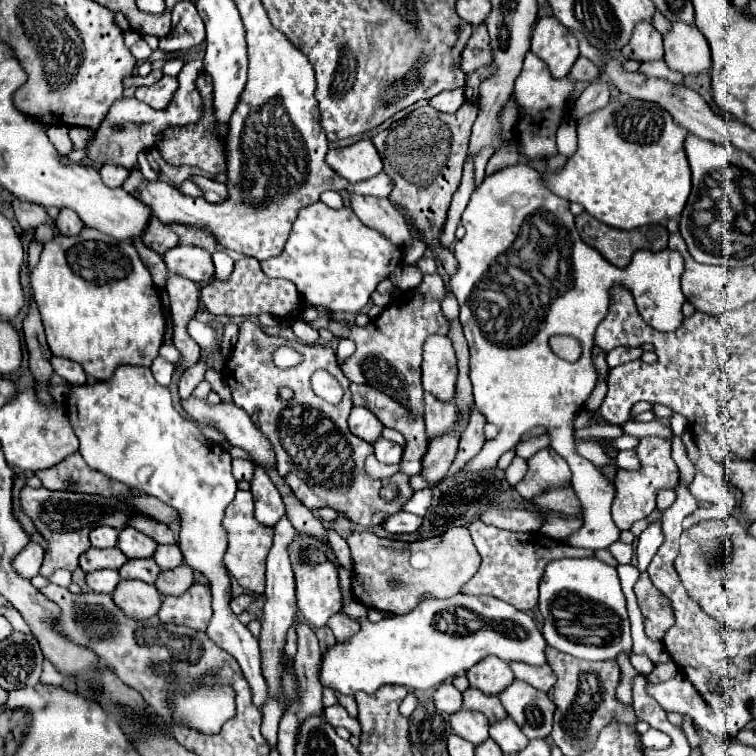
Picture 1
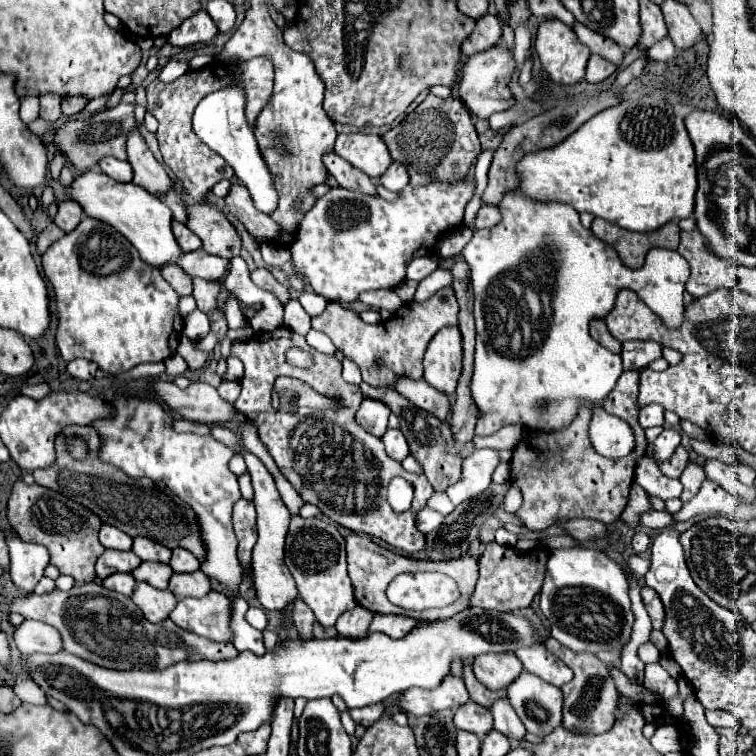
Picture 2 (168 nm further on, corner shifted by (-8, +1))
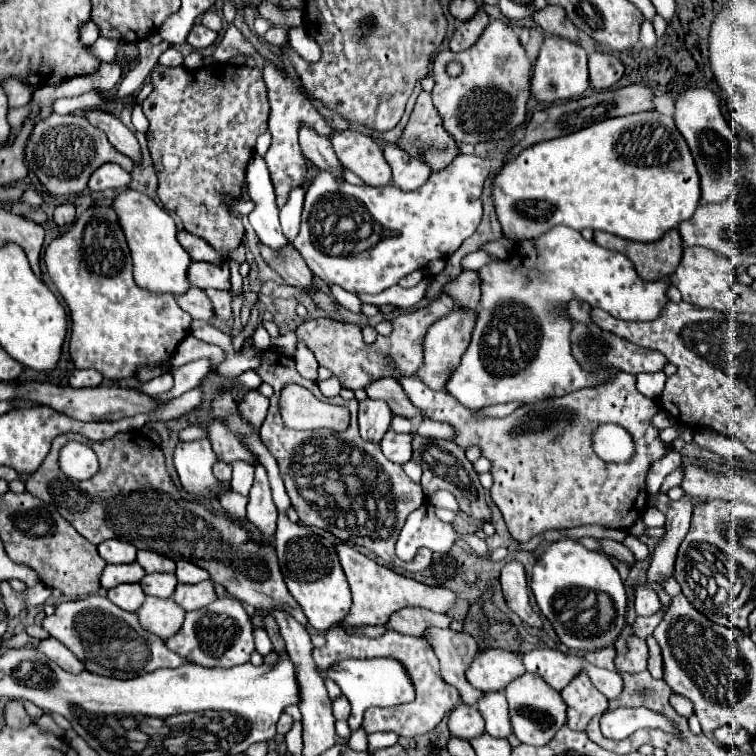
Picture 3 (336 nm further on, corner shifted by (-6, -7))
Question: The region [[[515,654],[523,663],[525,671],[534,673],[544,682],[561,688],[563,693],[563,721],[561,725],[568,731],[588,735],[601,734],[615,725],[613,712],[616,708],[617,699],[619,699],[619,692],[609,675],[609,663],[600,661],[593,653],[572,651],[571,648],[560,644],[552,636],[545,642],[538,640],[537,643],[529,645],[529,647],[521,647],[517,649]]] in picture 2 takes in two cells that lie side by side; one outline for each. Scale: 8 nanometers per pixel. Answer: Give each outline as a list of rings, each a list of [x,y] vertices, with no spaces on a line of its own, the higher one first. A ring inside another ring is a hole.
[[[552,636],[545,641],[545,646],[548,648],[548,652],[558,657],[558,659],[561,659],[572,672],[570,682],[564,683],[564,685],[561,686],[563,693],[563,721],[561,725],[567,728],[568,731],[588,735],[601,734],[611,729],[611,727],[615,725],[613,712],[616,708],[617,699],[619,699],[619,692],[609,675],[610,664],[600,661],[600,659],[596,657],[596,654],[572,651],[571,648],[560,644],[556,639],[553,639]]]
[[[538,640],[529,647],[521,647],[515,654],[523,663],[525,671],[538,675],[546,683],[561,688],[572,678],[571,669],[561,659],[548,652],[543,641]]]

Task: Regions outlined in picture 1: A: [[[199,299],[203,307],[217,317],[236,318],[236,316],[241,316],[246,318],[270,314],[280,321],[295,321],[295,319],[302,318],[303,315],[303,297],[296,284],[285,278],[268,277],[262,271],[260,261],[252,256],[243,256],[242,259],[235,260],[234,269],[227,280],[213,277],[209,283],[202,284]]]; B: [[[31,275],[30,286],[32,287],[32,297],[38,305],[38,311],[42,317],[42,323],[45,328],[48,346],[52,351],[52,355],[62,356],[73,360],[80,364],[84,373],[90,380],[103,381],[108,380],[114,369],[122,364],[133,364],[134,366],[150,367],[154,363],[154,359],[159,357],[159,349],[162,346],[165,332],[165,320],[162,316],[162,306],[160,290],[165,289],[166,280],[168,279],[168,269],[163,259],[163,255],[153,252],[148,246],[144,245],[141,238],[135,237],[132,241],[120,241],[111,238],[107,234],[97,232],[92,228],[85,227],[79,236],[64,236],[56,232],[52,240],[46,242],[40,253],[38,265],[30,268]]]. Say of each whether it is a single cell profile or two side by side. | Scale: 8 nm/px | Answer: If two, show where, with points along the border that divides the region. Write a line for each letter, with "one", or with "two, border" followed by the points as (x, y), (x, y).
A: one
B: two, border (131, 241), (139, 258), (148, 270), (151, 280), (159, 290)

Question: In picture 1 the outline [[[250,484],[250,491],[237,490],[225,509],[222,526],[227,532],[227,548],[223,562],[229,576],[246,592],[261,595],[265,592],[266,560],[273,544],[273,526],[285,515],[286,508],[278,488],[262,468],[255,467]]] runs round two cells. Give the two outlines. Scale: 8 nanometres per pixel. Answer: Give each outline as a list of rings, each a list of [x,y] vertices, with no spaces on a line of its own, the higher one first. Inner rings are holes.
[[[255,467],[250,484],[250,492],[252,492],[255,503],[254,514],[257,520],[266,526],[276,526],[281,516],[285,515],[286,508],[275,483],[262,468]]]
[[[237,490],[234,499],[226,507],[222,526],[227,532],[227,548],[223,562],[227,573],[238,581],[246,592],[261,595],[265,592],[266,560],[273,544],[273,527],[261,524],[255,514],[255,503],[252,492]]]

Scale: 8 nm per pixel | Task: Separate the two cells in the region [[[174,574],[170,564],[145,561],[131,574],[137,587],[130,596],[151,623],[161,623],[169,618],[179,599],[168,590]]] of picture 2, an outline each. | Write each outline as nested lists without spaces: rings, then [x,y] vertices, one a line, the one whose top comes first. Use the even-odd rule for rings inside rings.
[[[145,561],[131,575],[136,579],[136,582],[144,582],[156,587],[156,589],[168,590],[169,581],[173,574],[174,570],[170,564]]]
[[[137,582],[137,587],[130,599],[140,607],[151,623],[161,623],[162,620],[169,618],[179,601],[169,590],[156,589],[144,582]]]

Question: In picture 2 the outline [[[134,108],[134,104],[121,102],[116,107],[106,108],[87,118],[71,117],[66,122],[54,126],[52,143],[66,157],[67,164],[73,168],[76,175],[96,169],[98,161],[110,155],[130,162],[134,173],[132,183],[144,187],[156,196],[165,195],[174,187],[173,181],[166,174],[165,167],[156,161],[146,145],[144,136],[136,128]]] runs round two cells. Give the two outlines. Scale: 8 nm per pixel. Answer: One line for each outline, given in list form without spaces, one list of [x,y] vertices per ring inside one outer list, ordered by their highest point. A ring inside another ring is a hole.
[[[121,102],[116,107],[106,108],[87,118],[71,117],[66,122],[54,126],[52,143],[66,157],[67,164],[73,168],[76,175],[96,169],[98,161],[107,155],[127,160],[127,136],[136,128],[134,108],[134,104]]]
[[[132,129],[126,141],[127,160],[134,173],[132,183],[144,187],[156,196],[165,195],[174,187],[173,181],[166,174],[165,167],[156,161],[146,145],[144,136],[138,130]]]

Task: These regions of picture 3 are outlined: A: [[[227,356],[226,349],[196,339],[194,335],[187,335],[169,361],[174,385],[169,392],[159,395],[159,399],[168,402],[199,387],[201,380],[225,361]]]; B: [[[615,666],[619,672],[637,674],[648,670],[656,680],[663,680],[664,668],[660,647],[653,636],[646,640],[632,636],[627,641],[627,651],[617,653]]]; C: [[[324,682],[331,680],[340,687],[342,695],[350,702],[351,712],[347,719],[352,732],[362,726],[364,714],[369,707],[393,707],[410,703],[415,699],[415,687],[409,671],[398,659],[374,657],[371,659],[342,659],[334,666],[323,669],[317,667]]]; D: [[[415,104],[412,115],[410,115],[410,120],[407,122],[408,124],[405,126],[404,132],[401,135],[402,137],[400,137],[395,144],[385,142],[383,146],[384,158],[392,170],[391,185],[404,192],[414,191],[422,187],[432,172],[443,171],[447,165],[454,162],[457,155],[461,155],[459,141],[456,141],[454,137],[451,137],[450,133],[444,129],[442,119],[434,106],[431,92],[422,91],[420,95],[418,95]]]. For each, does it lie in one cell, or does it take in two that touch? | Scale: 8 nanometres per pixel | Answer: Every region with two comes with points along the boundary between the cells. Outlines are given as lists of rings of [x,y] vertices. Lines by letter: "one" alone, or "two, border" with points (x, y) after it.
A: two, border (170, 365), (179, 366), (199, 358), (204, 358), (209, 363), (210, 372)
B: two, border (645, 640), (648, 647), (647, 669)
C: one
D: two, border (394, 144), (410, 157), (421, 159), (433, 171)

